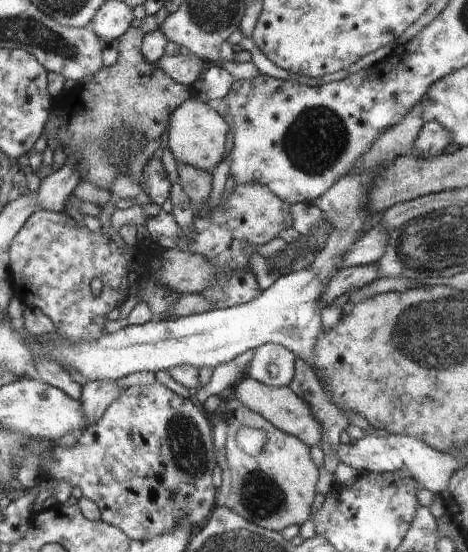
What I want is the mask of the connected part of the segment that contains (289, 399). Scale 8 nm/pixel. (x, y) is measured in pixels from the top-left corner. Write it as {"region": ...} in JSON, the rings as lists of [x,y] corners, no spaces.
{"region":[[[246,375],[234,388],[236,399],[246,409],[261,414],[266,421],[272,423],[277,429],[284,430],[285,433],[300,438],[310,448],[313,448],[314,445],[319,446],[322,443],[322,425],[312,416],[305,402],[297,397],[288,386],[280,388],[264,385]]]}

